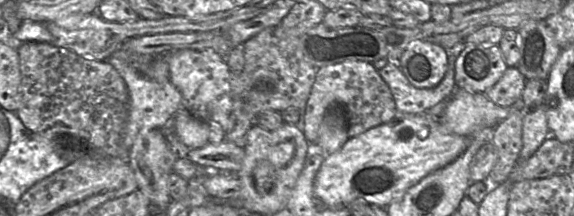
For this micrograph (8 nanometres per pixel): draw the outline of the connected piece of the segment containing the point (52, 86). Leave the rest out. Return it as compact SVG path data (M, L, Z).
M28 42L17 48L22 105L16 115L23 125L44 137L69 162L121 160L129 162L125 128L130 97L127 85L108 61L84 59L51 43Z

